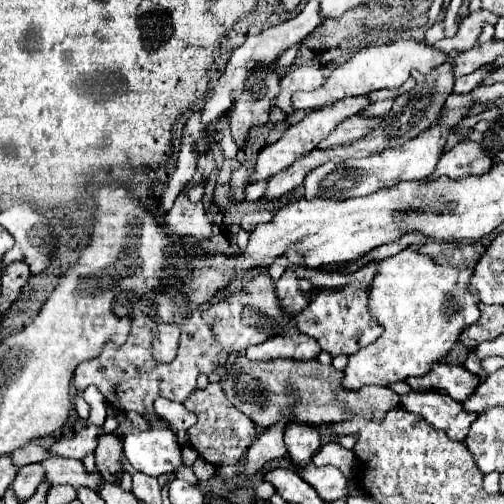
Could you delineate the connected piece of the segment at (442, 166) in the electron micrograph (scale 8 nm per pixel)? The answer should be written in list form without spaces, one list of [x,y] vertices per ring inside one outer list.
[[[464,142],[444,152],[442,158],[438,160],[436,170],[422,182],[432,182],[442,176],[448,176],[454,180],[462,176],[478,176],[478,174],[486,174],[490,168],[492,168],[492,158],[482,146],[476,142]]]

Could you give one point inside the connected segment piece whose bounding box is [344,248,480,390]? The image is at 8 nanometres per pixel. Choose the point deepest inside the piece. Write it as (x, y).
(423, 306)

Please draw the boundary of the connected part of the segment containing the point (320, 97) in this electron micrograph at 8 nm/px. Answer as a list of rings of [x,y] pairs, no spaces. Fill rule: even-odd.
[[[398,40],[392,44],[384,44],[384,46],[372,46],[372,48],[358,52],[354,58],[350,58],[342,66],[338,66],[328,76],[324,86],[316,88],[312,92],[296,92],[292,96],[292,106],[306,110],[306,108],[318,108],[324,104],[334,104],[336,100],[342,100],[346,96],[362,96],[362,94],[382,90],[382,88],[400,88],[408,80],[412,70],[420,70],[422,74],[426,74],[432,68],[436,68],[438,64],[442,64],[444,60],[448,60],[446,54],[430,48],[424,42]]]

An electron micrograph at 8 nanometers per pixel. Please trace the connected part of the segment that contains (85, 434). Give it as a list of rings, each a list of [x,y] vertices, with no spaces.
[[[90,426],[90,428],[82,428],[80,432],[76,432],[72,438],[60,438],[50,446],[50,452],[58,452],[64,454],[68,458],[76,458],[76,460],[84,460],[86,454],[94,452],[96,448],[96,440],[98,440],[98,426]]]

